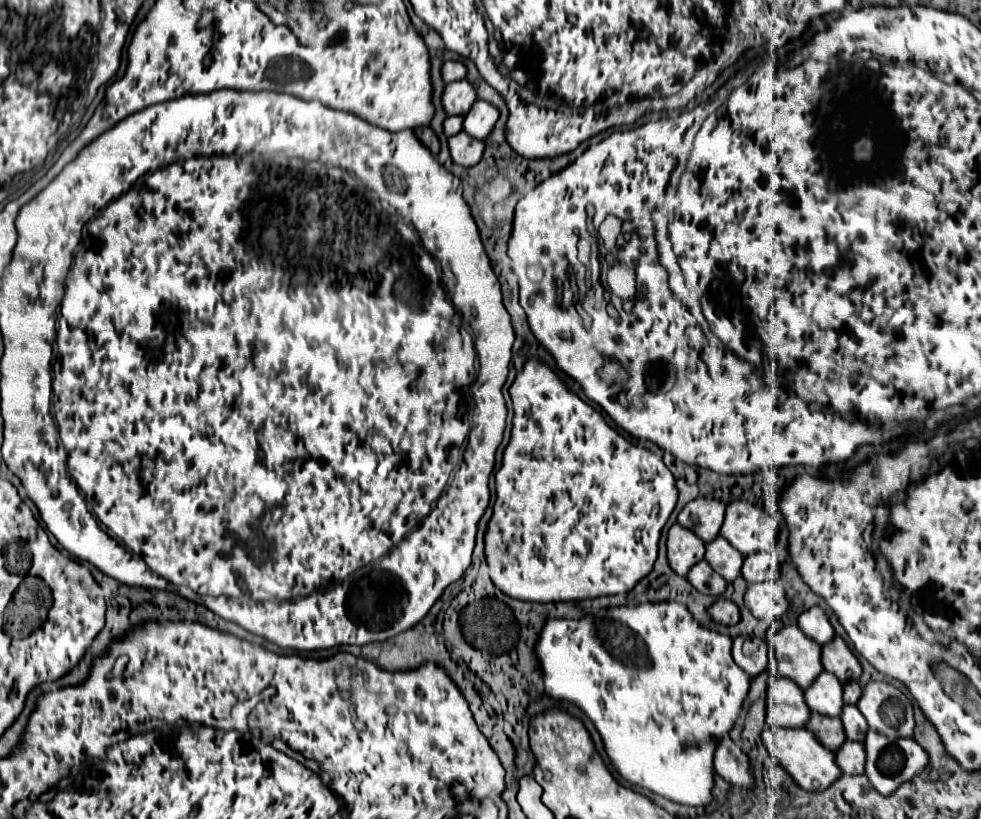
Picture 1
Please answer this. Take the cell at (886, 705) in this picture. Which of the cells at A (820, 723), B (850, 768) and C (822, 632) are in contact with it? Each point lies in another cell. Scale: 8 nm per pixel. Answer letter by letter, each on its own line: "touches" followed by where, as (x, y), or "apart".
A: apart
B: apart
C: apart

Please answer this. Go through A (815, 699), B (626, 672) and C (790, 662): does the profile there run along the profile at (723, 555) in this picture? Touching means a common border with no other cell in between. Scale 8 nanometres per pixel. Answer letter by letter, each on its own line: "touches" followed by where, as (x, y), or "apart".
A: apart
B: apart
C: apart

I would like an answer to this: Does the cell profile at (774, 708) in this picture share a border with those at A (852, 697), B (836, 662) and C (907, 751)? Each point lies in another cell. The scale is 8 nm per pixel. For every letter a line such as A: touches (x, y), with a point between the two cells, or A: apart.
A: apart
B: apart
C: apart

